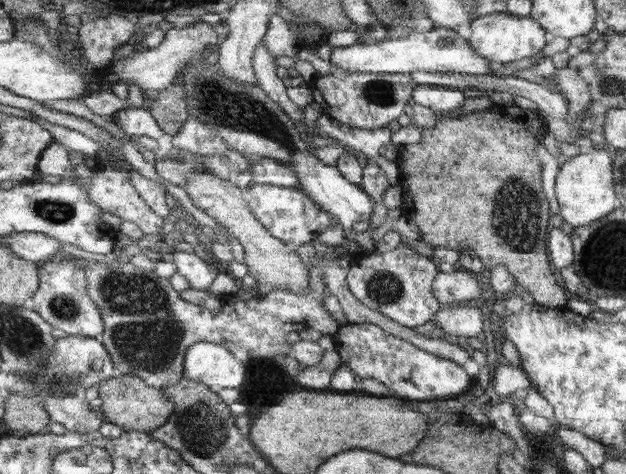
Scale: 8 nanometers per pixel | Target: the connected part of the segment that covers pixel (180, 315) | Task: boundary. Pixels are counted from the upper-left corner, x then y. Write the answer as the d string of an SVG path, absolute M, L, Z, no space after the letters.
M91 261L85 266L85 274L90 282L89 292L104 314L105 332L101 341L110 352L119 373L140 376L149 386L161 390L166 386L177 384L184 378L186 352L198 342L223 345L228 340L231 345L238 344L246 348L250 358L279 360L281 355L294 354L292 344L289 342L291 332L301 334L305 329L317 329L324 335L335 335L341 327L323 305L328 288L321 268L311 269L308 293L294 293L285 289L274 290L268 295L248 301L235 295L227 298L221 297L223 308L220 311L214 311L205 305L193 304L191 301L185 300L180 292L171 286L168 278L157 276L157 272L145 272L129 262L95 263Z

